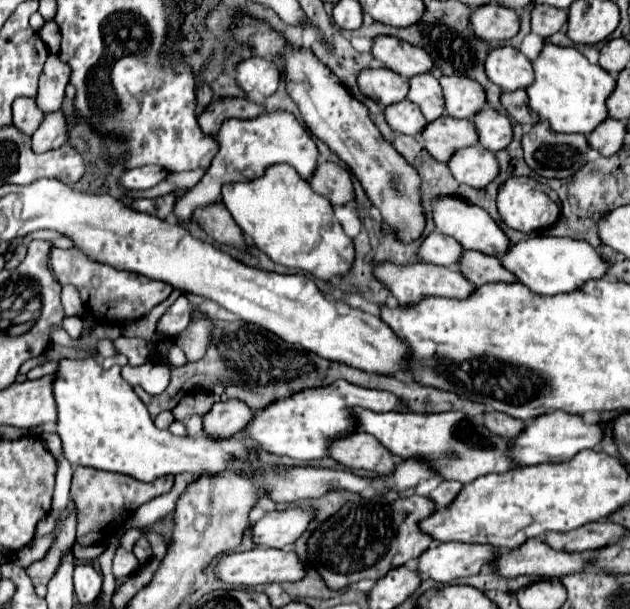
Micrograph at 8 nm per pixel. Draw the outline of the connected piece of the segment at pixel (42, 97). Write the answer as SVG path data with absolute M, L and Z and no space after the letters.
M48 55L36 95L36 103L44 113L52 113L62 107L64 89L68 81L70 81L70 67L58 55Z

